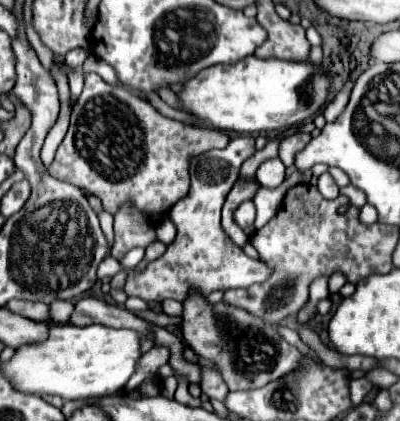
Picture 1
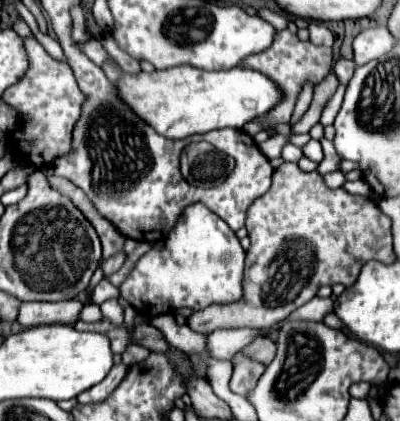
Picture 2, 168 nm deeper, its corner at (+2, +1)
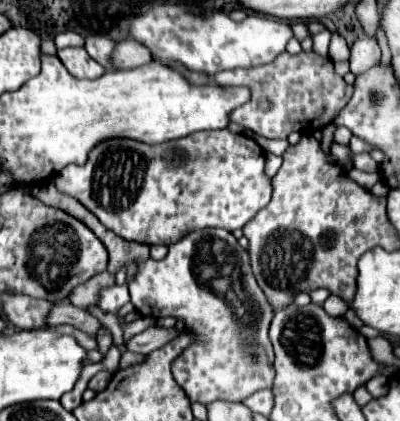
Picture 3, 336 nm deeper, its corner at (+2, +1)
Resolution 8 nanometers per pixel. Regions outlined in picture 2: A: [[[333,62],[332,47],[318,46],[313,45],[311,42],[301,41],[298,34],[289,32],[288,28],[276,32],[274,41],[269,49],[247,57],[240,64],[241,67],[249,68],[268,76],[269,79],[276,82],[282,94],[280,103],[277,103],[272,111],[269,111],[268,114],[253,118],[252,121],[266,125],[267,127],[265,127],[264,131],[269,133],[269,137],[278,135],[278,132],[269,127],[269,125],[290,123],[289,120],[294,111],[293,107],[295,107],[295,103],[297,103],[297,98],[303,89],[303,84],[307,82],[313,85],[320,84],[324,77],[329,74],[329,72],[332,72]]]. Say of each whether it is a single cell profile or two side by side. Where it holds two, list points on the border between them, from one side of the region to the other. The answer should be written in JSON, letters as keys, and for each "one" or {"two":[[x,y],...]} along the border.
{"A":"one"}

